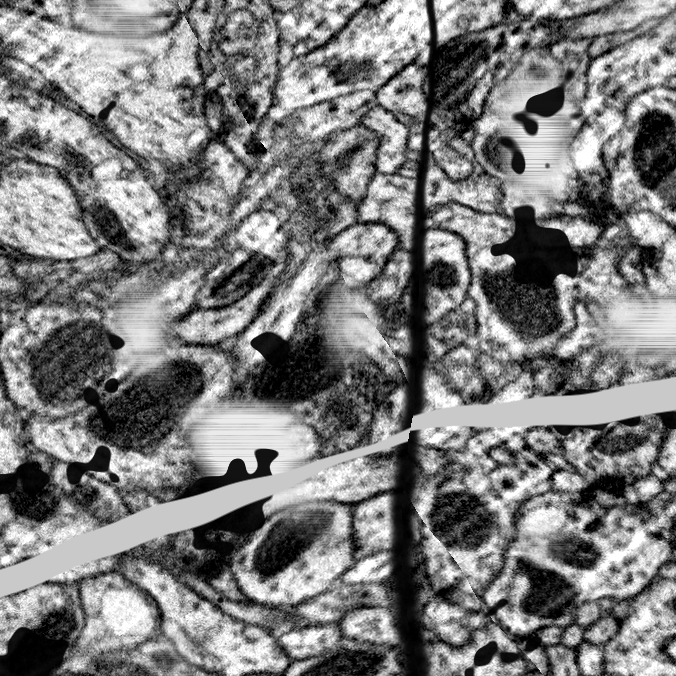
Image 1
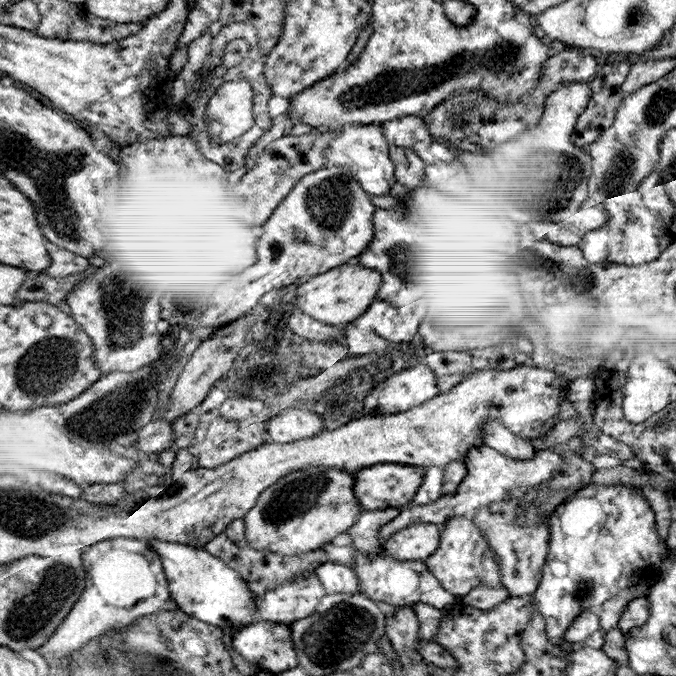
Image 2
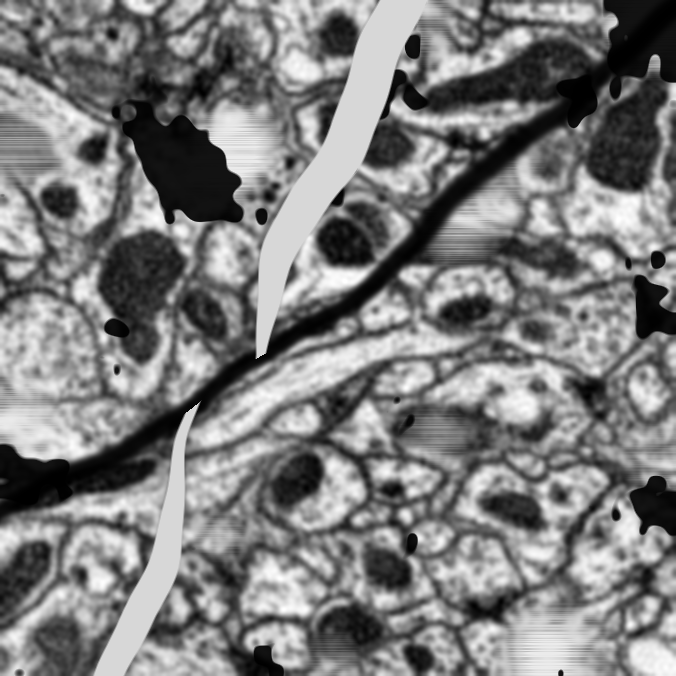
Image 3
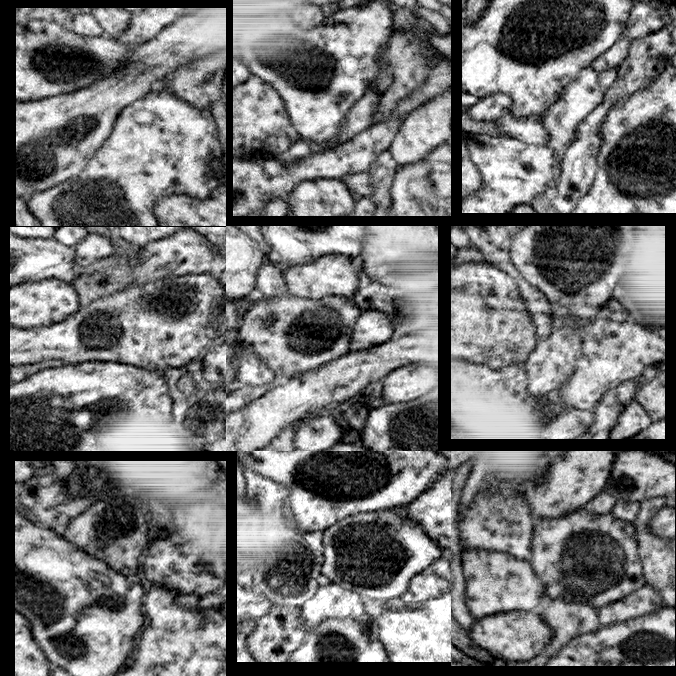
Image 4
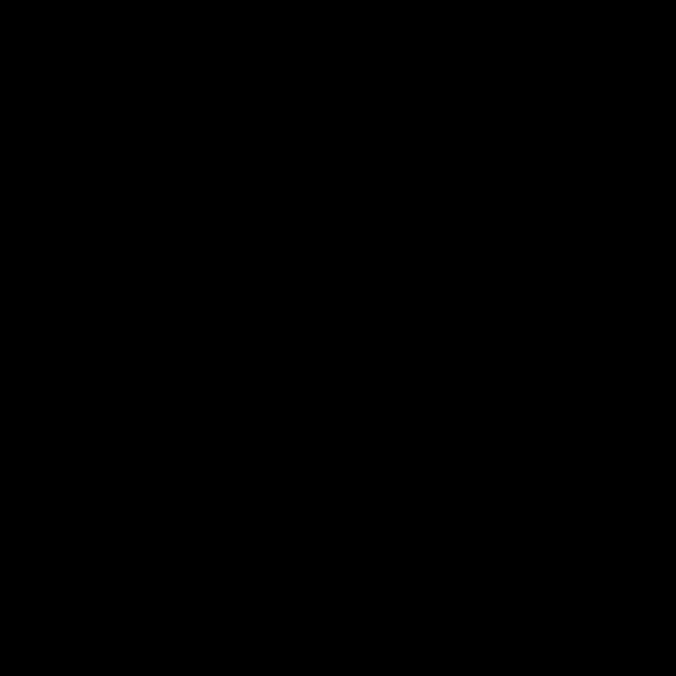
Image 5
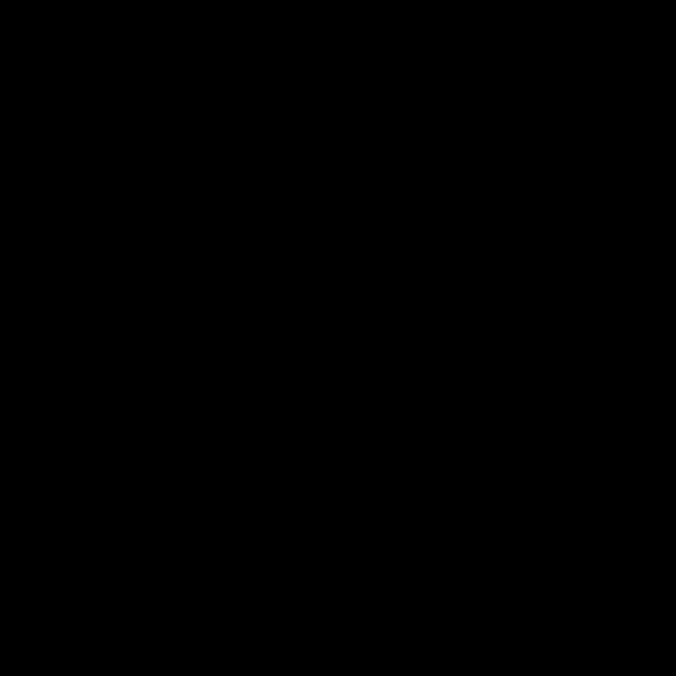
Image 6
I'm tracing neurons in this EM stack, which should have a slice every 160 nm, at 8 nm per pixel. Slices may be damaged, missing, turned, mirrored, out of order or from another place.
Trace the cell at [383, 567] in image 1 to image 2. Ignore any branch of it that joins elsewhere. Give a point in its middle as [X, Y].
[493, 477]

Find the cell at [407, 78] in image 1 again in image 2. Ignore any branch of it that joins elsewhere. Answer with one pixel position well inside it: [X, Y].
[445, 172]

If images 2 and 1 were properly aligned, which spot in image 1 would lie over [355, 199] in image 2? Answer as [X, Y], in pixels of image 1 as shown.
[365, 160]

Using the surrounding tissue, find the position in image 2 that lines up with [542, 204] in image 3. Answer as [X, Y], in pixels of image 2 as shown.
[535, 230]

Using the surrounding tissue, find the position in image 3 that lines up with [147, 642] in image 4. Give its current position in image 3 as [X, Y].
[128, 187]

